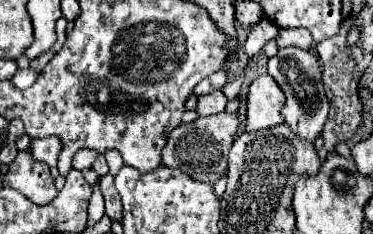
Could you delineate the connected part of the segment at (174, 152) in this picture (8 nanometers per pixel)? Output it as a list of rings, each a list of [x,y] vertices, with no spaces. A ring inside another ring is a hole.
[[[227,111],[209,117],[199,117],[193,123],[179,125],[167,137],[167,145],[161,153],[163,163],[167,167],[185,169],[185,173],[189,173],[193,179],[211,185],[213,181],[217,181],[217,177],[221,177],[227,171],[227,153],[235,139],[237,127],[239,127],[237,113],[227,113]]]

